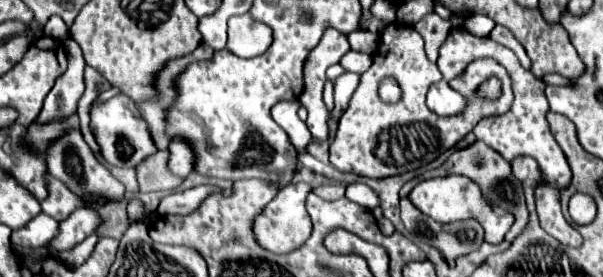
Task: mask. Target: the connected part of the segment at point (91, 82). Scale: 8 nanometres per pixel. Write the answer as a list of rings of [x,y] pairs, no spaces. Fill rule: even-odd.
[[[86,67],[86,71],[84,71],[84,81],[86,81],[86,91],[84,91],[84,95],[82,95],[82,99],[80,99],[80,105],[78,105],[78,117],[80,117],[80,131],[82,131],[82,135],[84,135],[84,139],[86,139],[86,143],[90,145],[90,147],[94,147],[94,151],[96,151],[96,145],[94,145],[94,137],[92,137],[92,133],[90,133],[90,127],[88,127],[88,123],[90,123],[90,103],[94,101],[94,97],[96,95],[100,95],[100,91],[106,91],[106,89],[110,89],[112,85],[100,75],[100,73],[96,73],[96,69],[92,69],[92,67]]]

